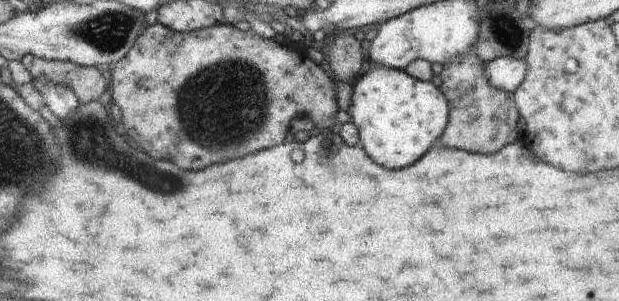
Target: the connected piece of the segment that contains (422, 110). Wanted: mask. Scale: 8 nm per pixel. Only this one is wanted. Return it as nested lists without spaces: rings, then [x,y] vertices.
[[[375,67],[352,85],[351,104],[348,114],[350,121],[357,127],[360,138],[359,146],[375,158],[375,162],[387,166],[387,168],[405,168],[413,162],[417,162],[425,152],[429,152],[449,124],[449,100],[442,93],[440,86],[431,81],[416,79],[414,75],[406,71],[390,69],[387,67]]]

